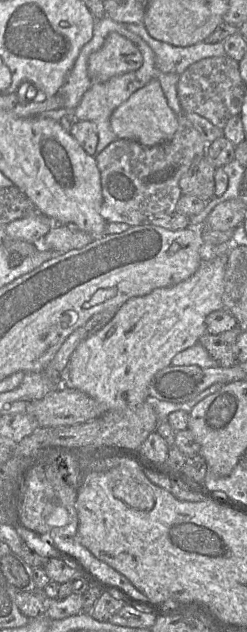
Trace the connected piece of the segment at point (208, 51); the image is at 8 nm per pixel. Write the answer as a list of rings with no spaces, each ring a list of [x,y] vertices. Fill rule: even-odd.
[[[143,23],[125,24],[126,28],[140,36],[153,50],[157,68],[163,73],[181,75],[190,65],[209,57],[226,56],[224,42],[199,42],[191,46],[174,46],[153,38]]]

